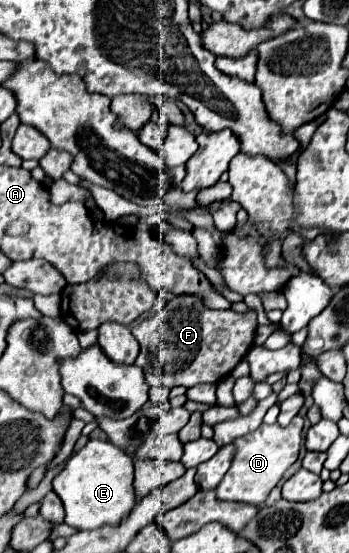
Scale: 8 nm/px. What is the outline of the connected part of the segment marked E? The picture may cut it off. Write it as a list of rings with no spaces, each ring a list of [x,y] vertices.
[[[90,439],[76,455],[72,455],[64,469],[54,477],[52,491],[62,499],[66,521],[76,529],[98,529],[102,525],[118,525],[138,503],[132,487],[134,465],[122,449],[110,441]]]

